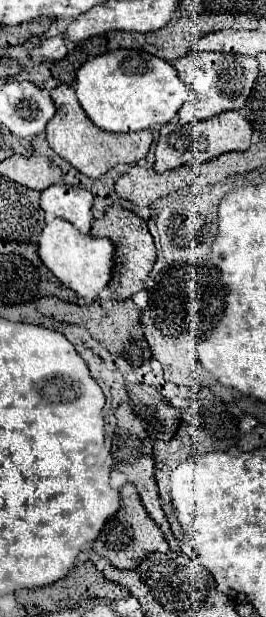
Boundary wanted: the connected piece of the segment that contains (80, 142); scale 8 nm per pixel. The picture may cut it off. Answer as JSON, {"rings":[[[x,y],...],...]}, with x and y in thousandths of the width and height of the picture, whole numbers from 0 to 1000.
{"rings":[[[218,139],[188,149],[203,169],[218,169],[211,185],[180,194],[173,204],[173,227],[188,233],[188,240],[241,256],[248,263],[263,263],[293,279],[338,285],[338,288],[368,288],[391,279],[406,279],[414,269],[436,266],[511,266],[519,259],[534,259],[571,233],[571,214],[564,211],[534,211],[485,216],[421,216],[391,214],[376,207],[361,207],[316,185],[316,178],[301,175],[286,156],[278,156],[278,143],[271,139]]]}

